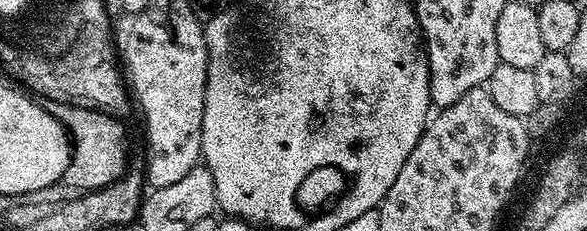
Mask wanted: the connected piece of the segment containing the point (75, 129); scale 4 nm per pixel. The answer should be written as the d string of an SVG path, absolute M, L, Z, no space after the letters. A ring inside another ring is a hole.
M65 101L53 102L49 110L50 114L65 127L72 142L70 162L62 173L63 182L83 191L93 191L121 179L128 168L128 158L126 159L126 129L119 118L101 113L97 107Z

